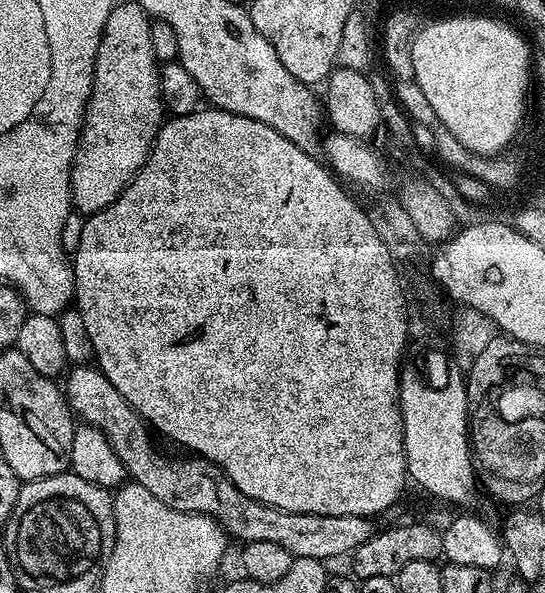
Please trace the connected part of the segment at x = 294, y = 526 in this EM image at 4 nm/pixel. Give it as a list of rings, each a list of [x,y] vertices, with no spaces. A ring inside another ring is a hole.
[[[74,364],[64,374],[63,392],[74,414],[84,424],[99,429],[107,443],[114,448],[132,484],[147,487],[155,499],[167,503],[167,507],[175,511],[213,517],[230,538],[238,537],[241,543],[279,543],[279,547],[283,547],[283,551],[287,551],[294,559],[302,557],[329,563],[332,557],[348,558],[374,535],[374,522],[368,517],[307,515],[276,509],[243,495],[243,491],[231,483],[229,476],[219,466],[212,465],[204,457],[185,455],[182,461],[164,457],[149,438],[150,426],[141,420],[127,399],[123,399],[123,395],[111,387],[100,369],[92,364]]]

